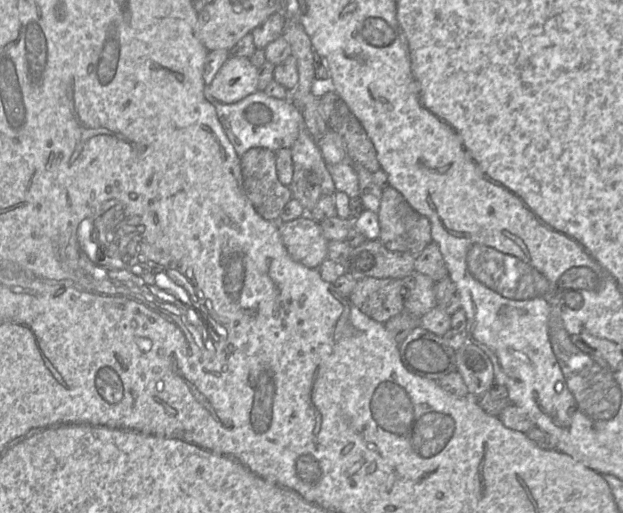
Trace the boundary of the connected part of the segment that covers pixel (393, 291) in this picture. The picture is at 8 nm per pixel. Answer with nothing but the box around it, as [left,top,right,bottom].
[349,277,405,323]

